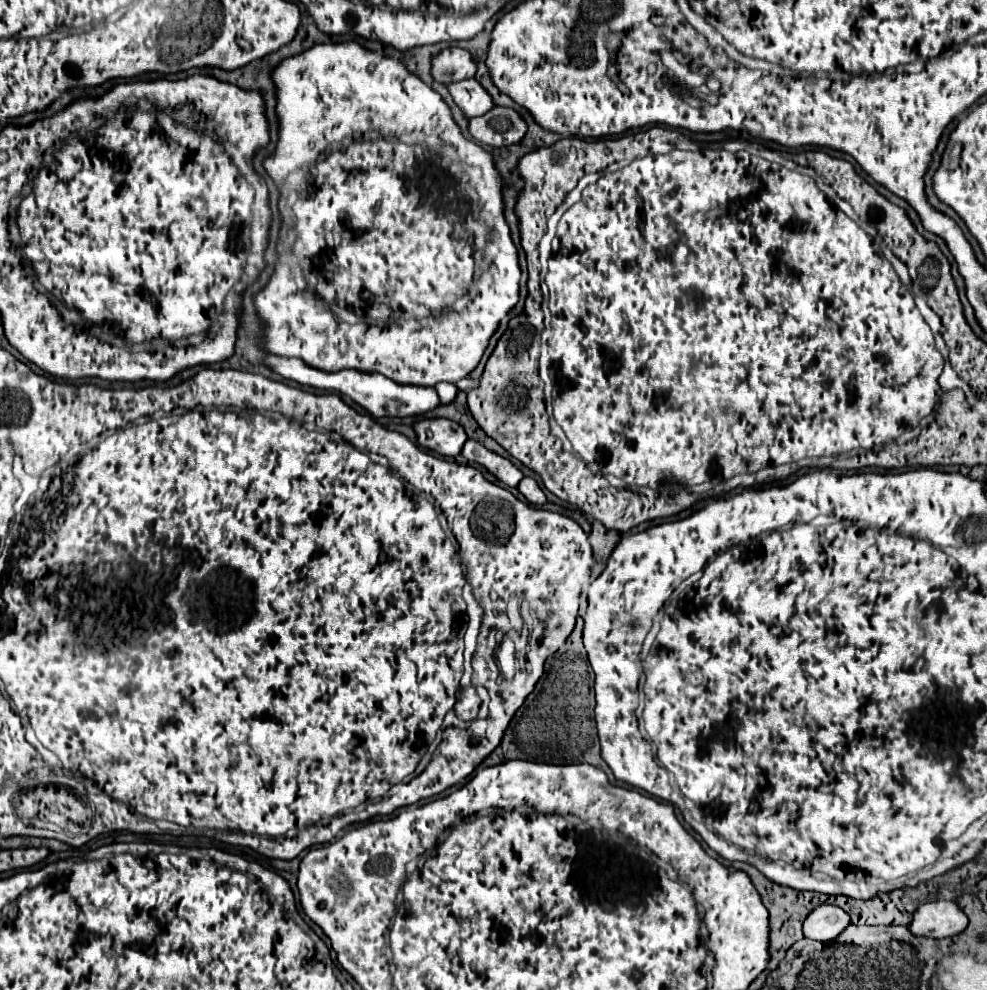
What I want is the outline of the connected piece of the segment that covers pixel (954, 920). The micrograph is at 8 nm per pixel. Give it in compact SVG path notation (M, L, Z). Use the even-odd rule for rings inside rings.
M936 900L920 906L908 928L916 936L946 938L964 932L966 926L968 926L968 916L956 906L956 902Z

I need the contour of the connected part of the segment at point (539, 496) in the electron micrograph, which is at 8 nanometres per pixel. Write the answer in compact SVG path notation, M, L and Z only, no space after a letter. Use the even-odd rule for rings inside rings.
M524 478L518 486L518 490L524 494L524 498L530 502L530 504L536 504L536 506L542 506L546 502L546 496L544 492L540 490L538 482L534 478Z

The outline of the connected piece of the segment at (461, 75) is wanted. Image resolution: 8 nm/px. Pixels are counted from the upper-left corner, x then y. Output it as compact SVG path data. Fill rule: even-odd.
M446 48L432 60L432 76L442 84L474 78L476 62L464 48Z

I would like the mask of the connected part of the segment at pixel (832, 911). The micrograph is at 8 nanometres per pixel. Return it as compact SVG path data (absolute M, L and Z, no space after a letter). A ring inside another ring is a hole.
M822 904L816 910L812 910L810 916L806 918L804 936L818 942L832 942L848 926L850 926L850 916L842 908Z

